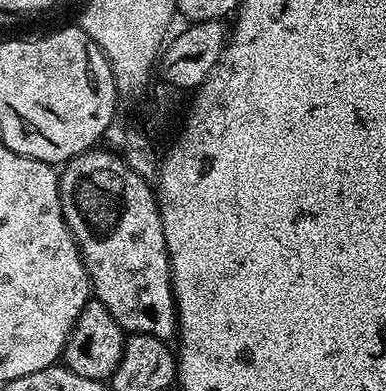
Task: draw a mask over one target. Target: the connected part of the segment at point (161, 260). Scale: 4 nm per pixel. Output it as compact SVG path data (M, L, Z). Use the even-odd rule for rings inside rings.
M92 148L70 158L58 171L61 212L79 246L87 275L91 277L94 301L105 304L113 320L117 320L119 327L128 335L148 334L164 340L174 339L177 334L175 293L171 287L171 265L167 259L156 191L148 179L133 172L118 153L107 148L99 149Z

